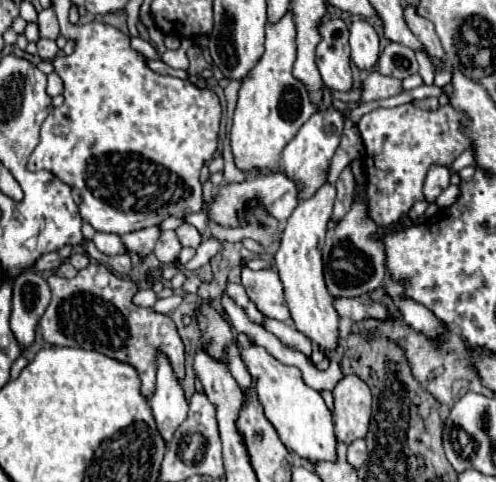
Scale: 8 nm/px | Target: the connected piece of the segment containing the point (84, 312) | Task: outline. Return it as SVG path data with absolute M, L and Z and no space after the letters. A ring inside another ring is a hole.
M92 260L88 268L80 270L76 278L66 280L56 274L48 278L52 300L40 318L40 332L46 342L54 346L72 346L96 350L120 362L132 364L142 380L142 394L146 398L154 392L156 380L156 352L168 356L176 376L184 378L184 346L174 322L154 308L140 308L132 302L138 292L136 282L114 276L104 264Z

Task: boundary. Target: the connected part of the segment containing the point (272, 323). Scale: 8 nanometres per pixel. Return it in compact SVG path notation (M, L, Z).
M265 317L263 326L266 330L273 332L275 336L278 336L285 347L301 351L307 357L311 355L312 344L310 340L297 331L294 326L291 326L290 323L280 322Z

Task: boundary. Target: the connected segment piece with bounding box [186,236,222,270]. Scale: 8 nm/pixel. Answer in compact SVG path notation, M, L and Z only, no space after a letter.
M210 236L210 238L202 240L202 244L200 244L200 246L198 246L198 250L196 250L196 256L186 264L186 268L196 270L196 268L200 268L200 266L208 264L208 262L210 262L210 258L212 258L212 256L216 256L220 250L222 250L222 242L220 242L218 238Z

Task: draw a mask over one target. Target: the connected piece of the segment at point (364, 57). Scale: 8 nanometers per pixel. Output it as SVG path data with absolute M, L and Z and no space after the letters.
M354 20L350 26L350 48L352 48L352 62L362 68L370 70L378 60L378 34L366 20Z

